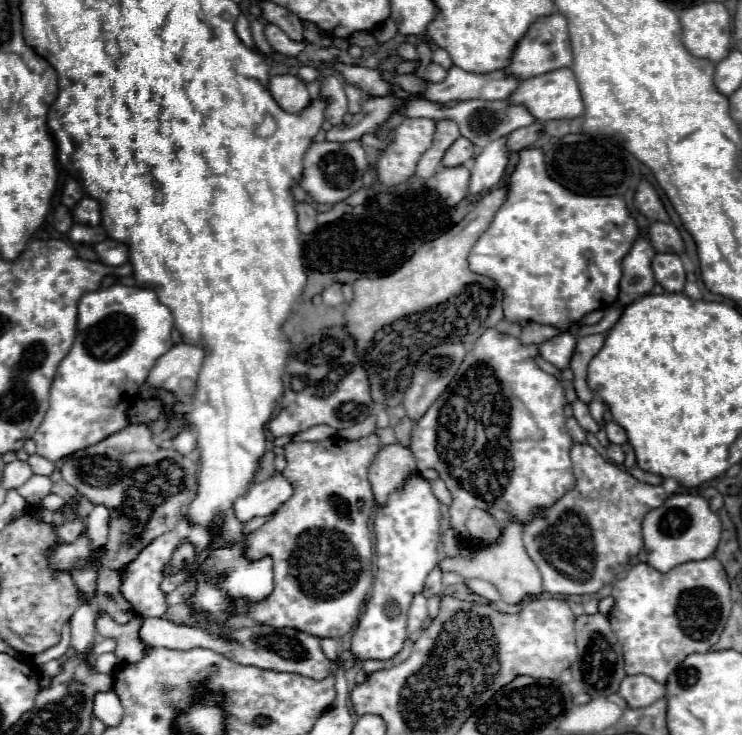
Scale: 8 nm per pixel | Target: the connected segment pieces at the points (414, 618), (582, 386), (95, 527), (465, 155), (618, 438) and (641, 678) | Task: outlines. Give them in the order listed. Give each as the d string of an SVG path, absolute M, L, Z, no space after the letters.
M416 595L412 605L410 605L410 611L408 611L408 631L414 633L418 631L424 621L428 619L428 613L426 613L426 597L424 595Z
M604 335L580 337L576 343L576 351L572 355L572 361L570 361L570 369L574 373L572 385L574 385L578 399L584 403L590 403L594 399L594 393L586 385L586 367L590 363L590 359L602 349L602 345L604 345Z
M94 505L92 513L86 517L86 533L92 541L92 547L100 547L108 539L108 523L110 523L110 511L104 505Z
M458 137L450 149L444 153L442 157L442 167L458 167L458 165L464 165L466 161L470 161L476 153L476 147L464 139L464 137Z
M614 421L606 423L606 433L608 433L610 443L614 443L614 445L624 445L626 443L626 433L618 423L614 423Z
M626 675L620 683L618 695L628 703L630 709L640 709L652 705L652 701L658 701L664 697L664 685L654 681L648 675Z

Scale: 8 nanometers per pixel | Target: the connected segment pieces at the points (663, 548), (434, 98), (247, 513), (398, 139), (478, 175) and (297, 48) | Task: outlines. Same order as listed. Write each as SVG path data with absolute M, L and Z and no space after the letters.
M672 495L664 501L662 507L652 509L642 521L642 539L648 555L648 565L666 573L668 569L712 557L720 541L720 519L710 511L708 501L700 495Z
M452 67L442 83L430 83L420 95L430 103L448 105L470 99L506 99L516 87L518 81L506 75L502 69L490 73L468 73L460 67Z
M276 475L268 481L254 483L246 495L240 495L234 501L234 515L240 523L250 521L252 517L266 517L274 513L288 497L292 495L292 487L284 481L282 475Z
M404 119L396 127L388 151L376 163L380 183L390 187L414 175L420 155L432 145L434 125L432 119Z
M498 139L490 145L486 145L470 165L472 177L470 177L470 195L480 195L484 191L490 191L494 183L498 183L504 175L506 163L508 163L508 149L504 145L504 139Z
M266 25L264 33L266 33L266 39L268 39L270 47L272 47L276 53L284 55L284 57L298 57L300 51L304 49L304 43L294 43L294 41L292 41L280 27L276 27L276 25Z

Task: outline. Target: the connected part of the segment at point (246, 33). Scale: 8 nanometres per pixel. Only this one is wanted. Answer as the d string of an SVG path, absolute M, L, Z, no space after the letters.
M240 15L238 21L236 21L236 33L238 33L238 37L242 39L242 43L248 49L256 49L254 41L252 41L252 33L250 33L250 23L248 23L248 19L244 15Z

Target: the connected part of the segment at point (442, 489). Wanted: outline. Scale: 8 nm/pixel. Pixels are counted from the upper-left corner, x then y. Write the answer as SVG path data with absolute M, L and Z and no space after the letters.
M436 479L436 481L432 481L432 493L434 493L434 497L440 501L440 503L444 503L444 505L450 505L450 493L448 493L448 489L446 489L446 485L444 485L444 481L440 481L440 479Z

